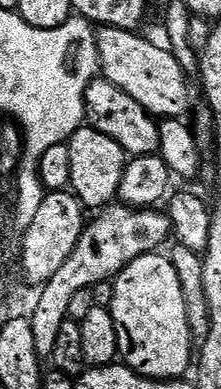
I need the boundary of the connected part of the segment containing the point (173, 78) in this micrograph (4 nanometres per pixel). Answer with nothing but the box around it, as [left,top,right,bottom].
[97,27,193,118]

